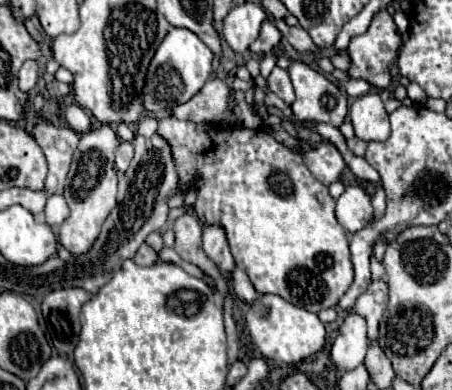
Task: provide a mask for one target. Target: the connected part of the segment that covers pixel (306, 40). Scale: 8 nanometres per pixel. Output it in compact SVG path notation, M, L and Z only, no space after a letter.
M270 17L270 21L274 21L274 25L280 29L280 33L288 39L288 43L296 49L296 51L318 51L318 47L314 45L314 41L312 41L312 37L302 29L302 27L290 27L290 25L286 25L286 21L282 21L282 19L272 19Z

